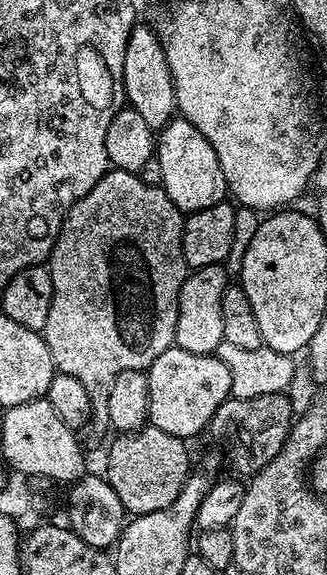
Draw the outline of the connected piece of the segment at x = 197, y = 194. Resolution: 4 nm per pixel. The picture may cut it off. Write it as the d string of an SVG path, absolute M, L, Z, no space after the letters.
M176 118L165 125L157 136L157 155L161 162L163 179L161 187L170 200L179 207L180 212L190 214L197 210L205 210L208 206L217 206L228 199L225 174L221 174L221 162L217 162L217 154L213 154L213 146L205 142L205 134L201 134L201 130L197 130L197 126L193 126L189 121Z

